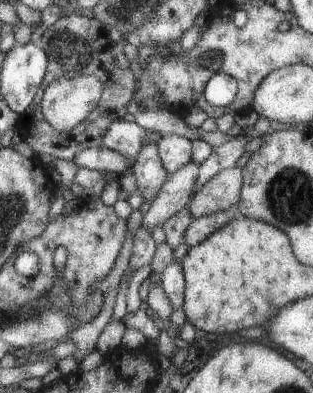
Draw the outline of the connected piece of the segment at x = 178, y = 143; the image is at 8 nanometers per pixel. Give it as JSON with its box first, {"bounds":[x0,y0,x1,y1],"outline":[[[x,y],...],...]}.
{"bounds":[158,134,192,173],"outline":[[[170,134],[158,140],[158,153],[167,173],[184,168],[192,157],[192,141],[184,136]]]}

